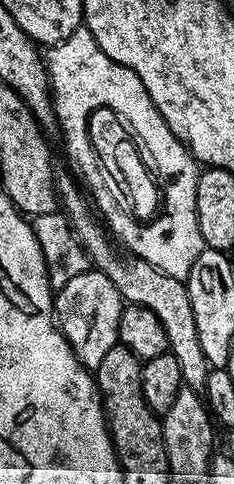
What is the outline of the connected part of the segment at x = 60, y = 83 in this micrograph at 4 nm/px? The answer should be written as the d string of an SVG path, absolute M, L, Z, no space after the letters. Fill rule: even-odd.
M86 27L70 34L64 41L51 46L46 53L48 81L52 84L52 107L56 110L56 123L59 132L64 132L68 140L67 156L80 168L83 184L89 194L100 189L100 161L96 158L98 149L88 137L88 120L98 108L110 108L124 125L128 124L136 132L135 140L142 146L151 168L159 181L159 204L162 208L151 223L135 220L131 212L112 213L106 225L115 236L124 240L129 254L161 269L166 275L184 281L194 267L194 259L206 248L202 231L198 231L198 179L201 166L184 144L166 127L166 119L154 107L150 91L142 87L142 79L122 67L110 55L98 47L94 35Z

